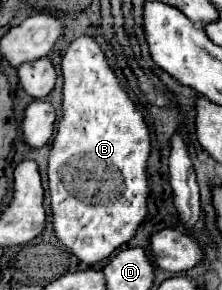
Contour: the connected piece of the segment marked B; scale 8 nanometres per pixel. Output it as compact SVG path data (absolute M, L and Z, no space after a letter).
M76 38L68 46L62 56L62 78L62 118L56 126L48 158L52 230L68 252L92 266L94 262L108 260L120 244L128 242L148 214L146 198L150 190L146 182L146 160L150 154L150 132L142 114L118 84L104 52L92 38Z

